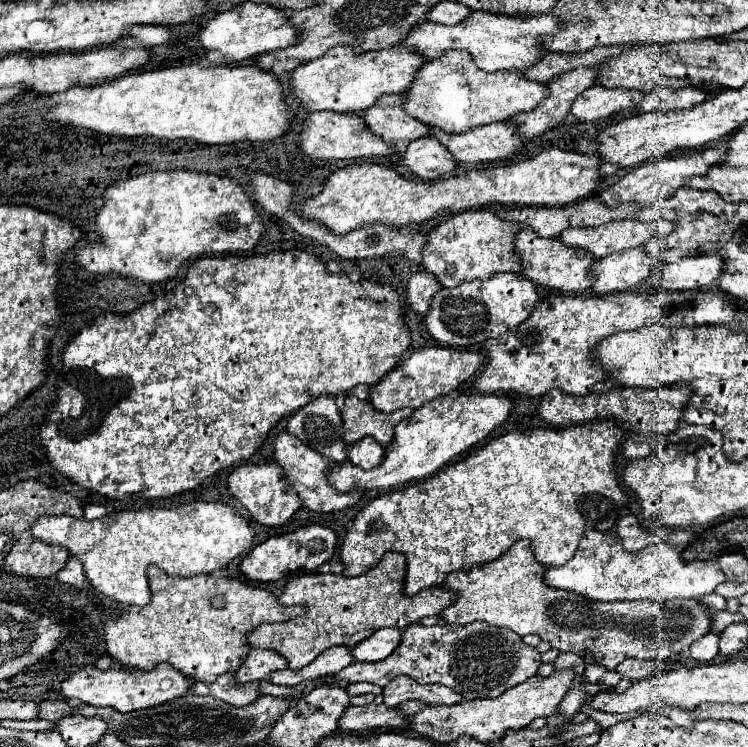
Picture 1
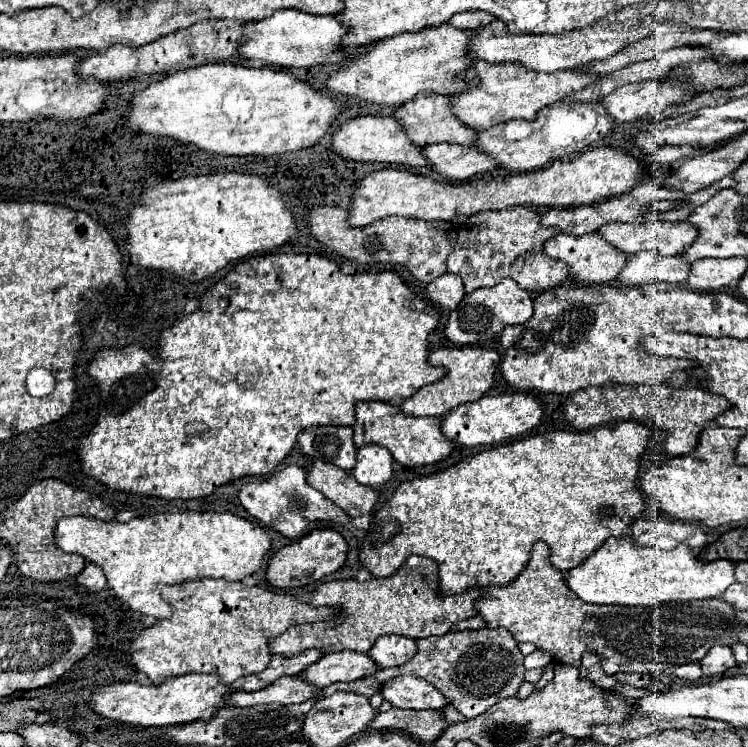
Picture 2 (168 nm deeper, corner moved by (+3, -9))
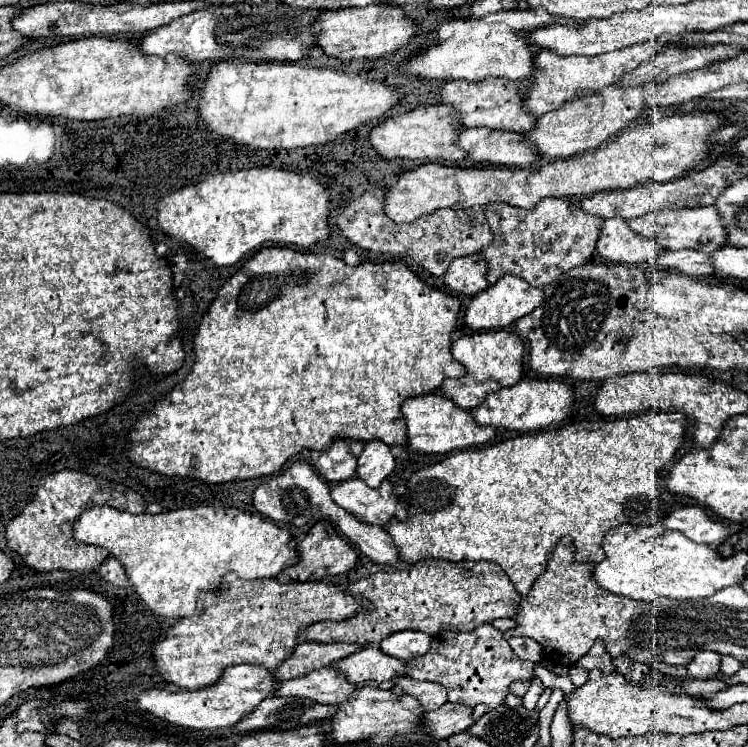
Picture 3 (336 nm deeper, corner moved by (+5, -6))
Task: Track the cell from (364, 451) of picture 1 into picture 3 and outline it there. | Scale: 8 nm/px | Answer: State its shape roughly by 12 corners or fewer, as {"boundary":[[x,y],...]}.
{"boundary":[[379,439],[365,445],[357,477],[369,487],[395,469],[389,445]]}

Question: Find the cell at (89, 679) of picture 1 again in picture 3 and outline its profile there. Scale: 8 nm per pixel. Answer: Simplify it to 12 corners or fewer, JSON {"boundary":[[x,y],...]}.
{"boundary":[[225,669],[197,691],[149,689],[137,705],[179,727],[221,729],[273,697],[273,671]]}

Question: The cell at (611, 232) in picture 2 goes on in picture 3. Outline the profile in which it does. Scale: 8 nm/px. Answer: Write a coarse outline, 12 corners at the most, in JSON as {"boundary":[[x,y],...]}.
{"boundary":[[715,207],[659,209],[631,219],[667,249],[727,245]]}

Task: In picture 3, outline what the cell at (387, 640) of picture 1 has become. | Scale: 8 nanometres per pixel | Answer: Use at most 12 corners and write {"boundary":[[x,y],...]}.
{"boundary":[[397,631],[381,641],[381,651],[403,661],[425,655],[431,635]]}

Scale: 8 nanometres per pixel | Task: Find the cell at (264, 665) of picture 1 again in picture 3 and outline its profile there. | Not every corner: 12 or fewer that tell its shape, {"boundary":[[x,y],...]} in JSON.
{"boundary":[[305,641],[275,669],[277,681],[357,653],[363,645]]}

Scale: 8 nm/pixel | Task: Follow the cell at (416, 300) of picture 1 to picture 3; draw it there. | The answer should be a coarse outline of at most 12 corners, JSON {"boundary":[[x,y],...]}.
{"boundary":[[459,257],[443,281],[457,295],[489,287],[487,261]]}

